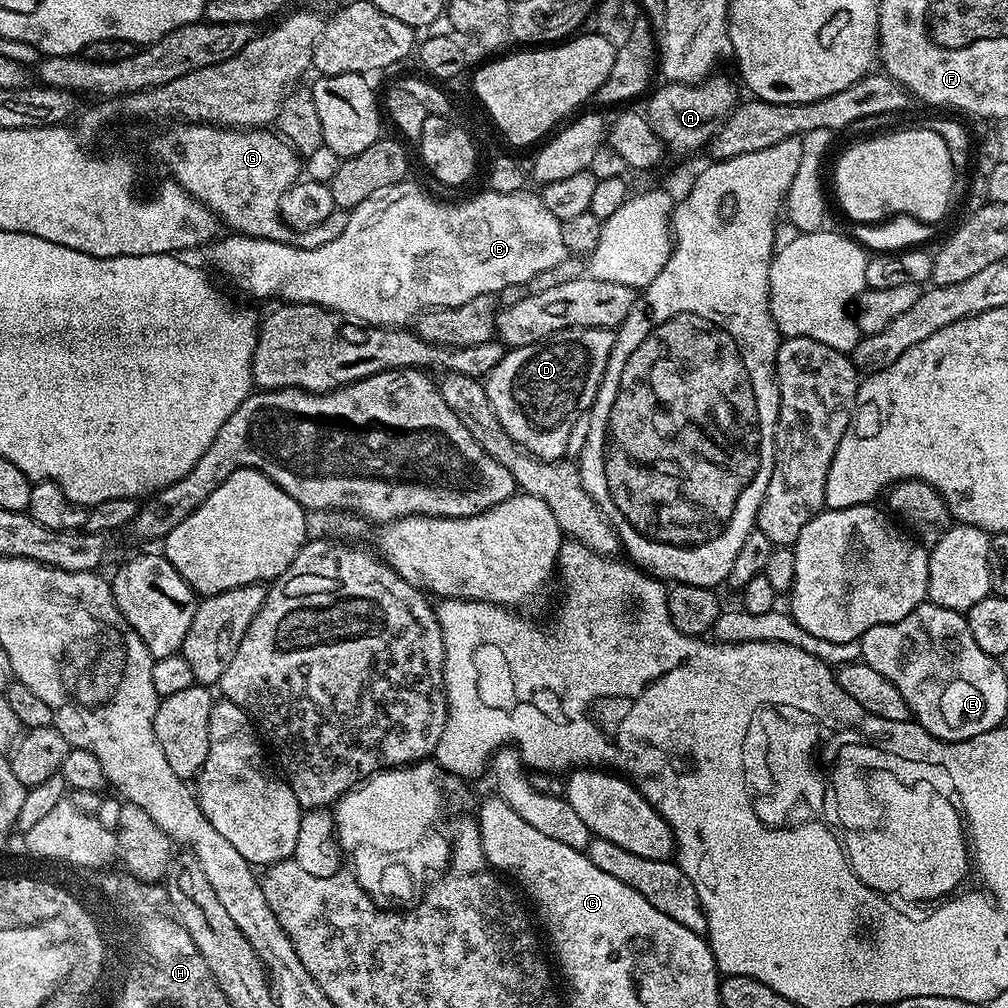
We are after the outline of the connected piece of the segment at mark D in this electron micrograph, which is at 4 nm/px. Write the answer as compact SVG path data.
M567 328L561 332L553 332L551 336L547 336L544 340L534 342L530 346L522 346L521 348L508 348L504 353L502 362L498 362L498 366L494 366L494 370L489 372L483 381L486 394L490 398L490 406L494 406L494 414L498 414L498 420L502 422L502 428L510 434L510 438L514 438L514 442L518 442L518 446L522 446L528 452L533 452L540 460L558 460L565 455L564 452L568 448L568 443L572 440L572 431L576 428L576 423L581 423L582 417L595 405L596 395L602 386L602 380L606 374L606 368L610 362L610 356L614 350L617 333L611 328Z

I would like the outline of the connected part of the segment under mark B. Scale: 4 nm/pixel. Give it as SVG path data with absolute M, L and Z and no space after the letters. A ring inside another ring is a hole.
M411 182L386 186L351 209L346 230L326 246L302 250L277 240L227 234L211 241L212 260L252 296L277 296L277 301L289 304L317 304L363 325L403 328L437 308L457 308L470 298L499 294L506 286L527 285L530 278L540 277L542 270L559 269L559 264L569 259L568 247L562 242L562 222L547 209L540 194L529 190L510 194L483 191L461 204L443 204Z

